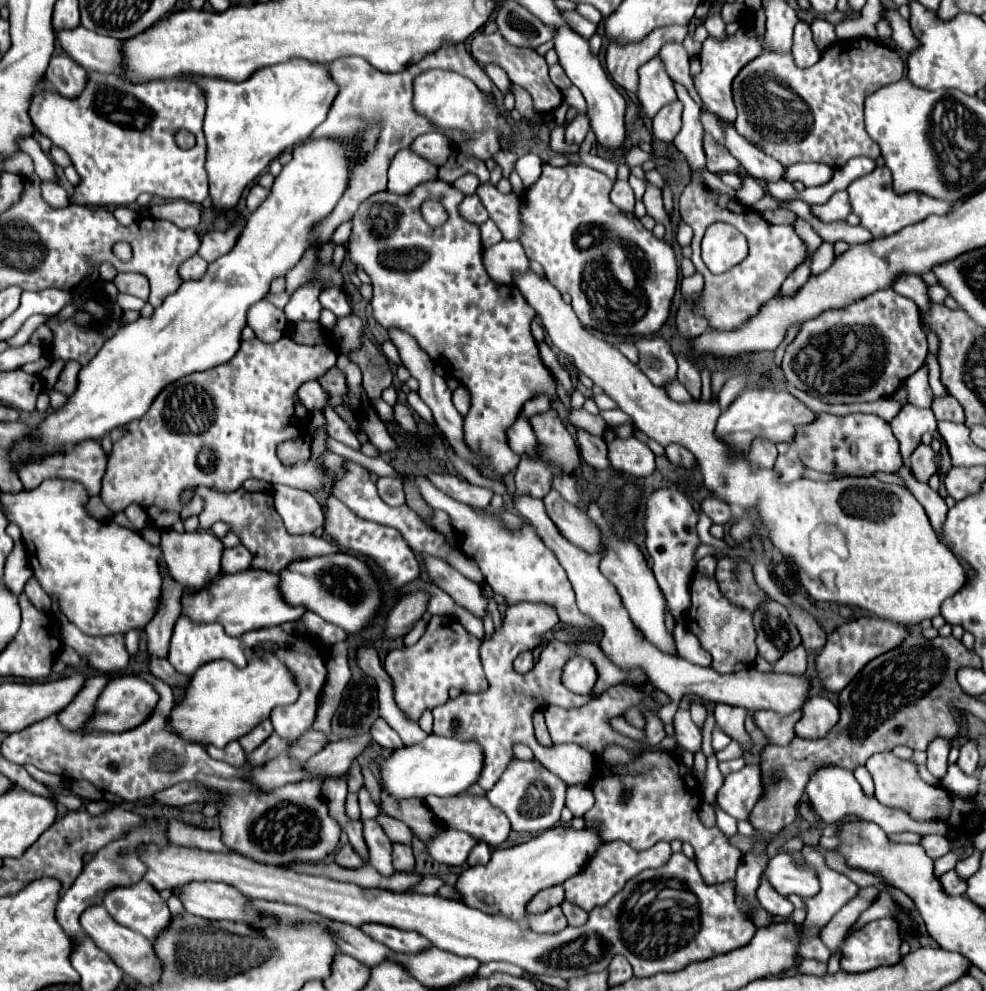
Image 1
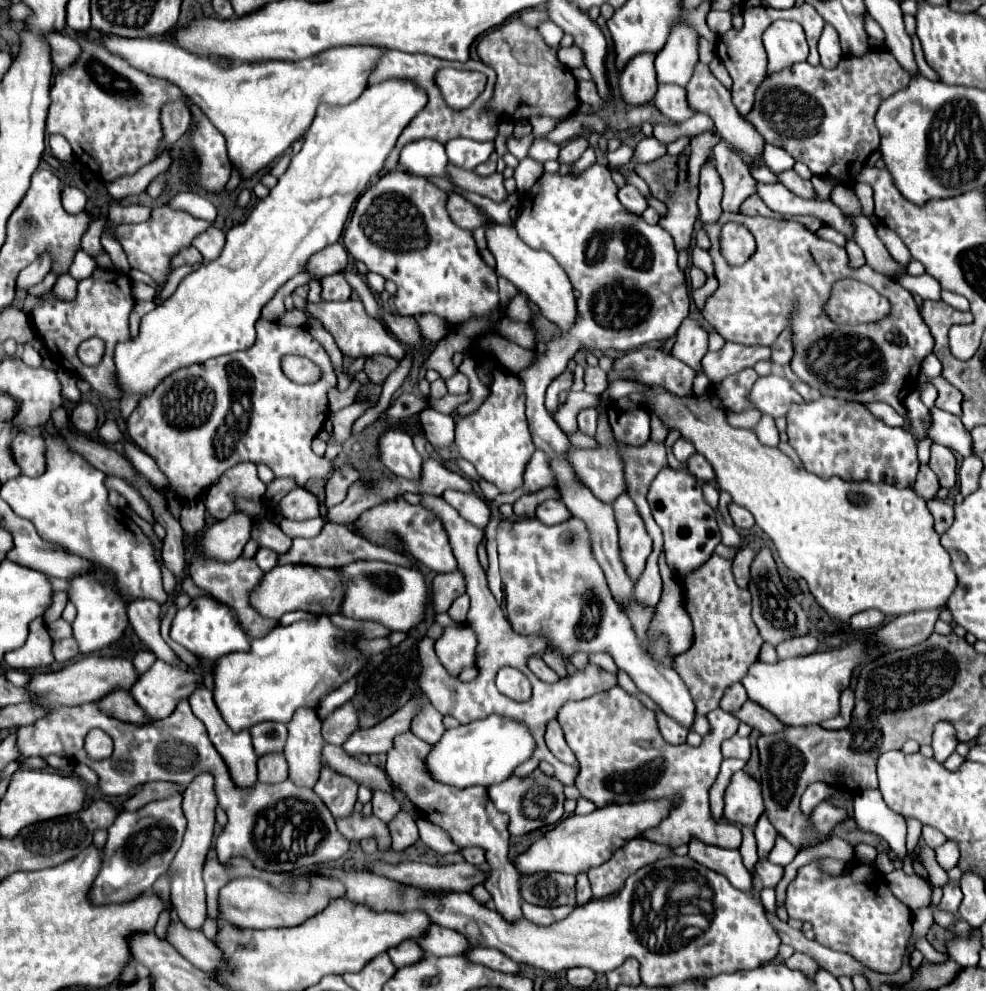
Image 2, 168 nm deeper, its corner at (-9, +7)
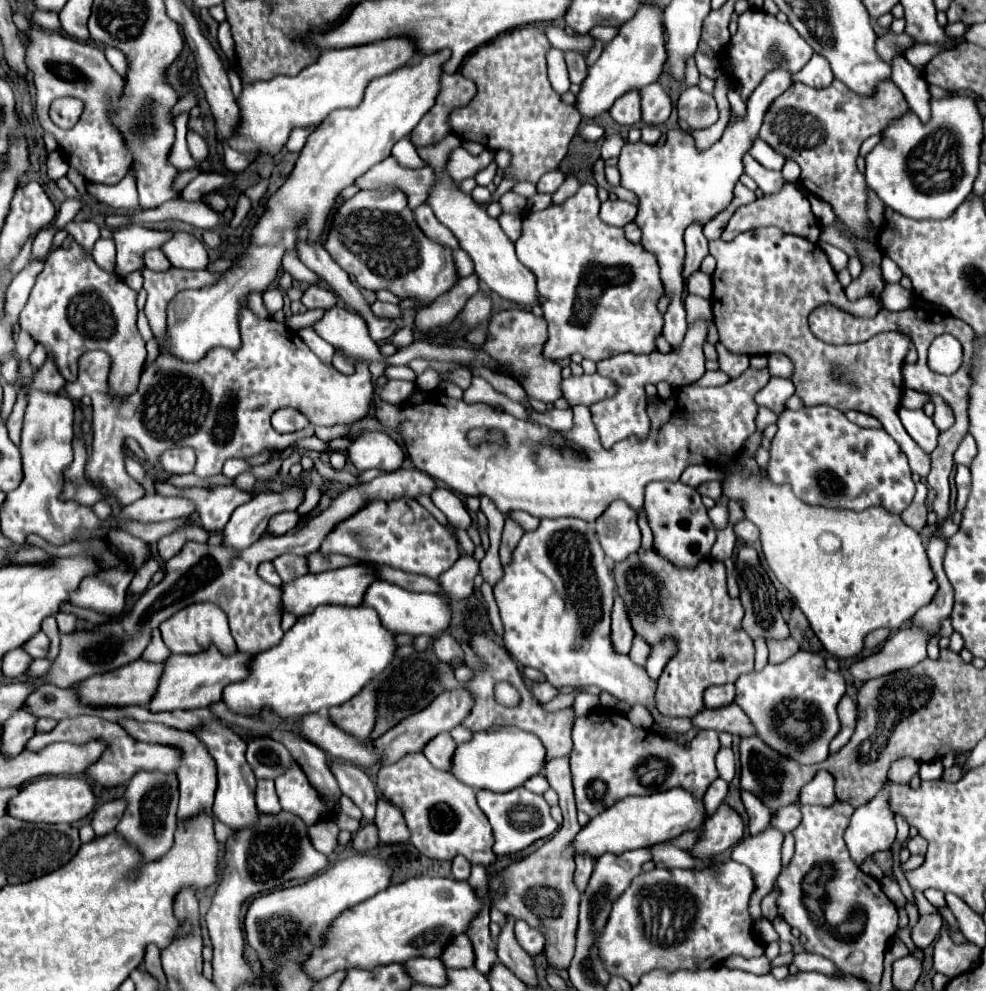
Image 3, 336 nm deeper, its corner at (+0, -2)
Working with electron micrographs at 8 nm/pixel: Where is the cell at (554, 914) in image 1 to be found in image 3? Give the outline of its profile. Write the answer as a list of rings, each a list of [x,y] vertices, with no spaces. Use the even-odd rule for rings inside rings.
[[[517,921],[517,923],[515,923],[515,937],[517,937],[519,945],[521,945],[527,953],[531,953],[531,955],[541,953],[543,947],[545,947],[545,943],[543,943],[543,933],[535,931],[535,927],[531,927],[527,921]]]

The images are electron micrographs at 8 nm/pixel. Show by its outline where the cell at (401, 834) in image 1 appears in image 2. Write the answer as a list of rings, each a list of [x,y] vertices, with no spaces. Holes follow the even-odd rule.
[[[372,790],[372,808],[374,816],[388,822],[388,818],[394,818],[396,810],[400,810],[400,804],[394,800],[392,794],[386,794],[382,790]]]

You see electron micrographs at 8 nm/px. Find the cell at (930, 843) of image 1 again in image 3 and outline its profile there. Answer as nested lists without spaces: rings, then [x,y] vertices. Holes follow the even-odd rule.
[[[917,835],[917,837],[907,841],[907,849],[911,851],[911,855],[925,855],[927,853],[927,841],[921,835]]]

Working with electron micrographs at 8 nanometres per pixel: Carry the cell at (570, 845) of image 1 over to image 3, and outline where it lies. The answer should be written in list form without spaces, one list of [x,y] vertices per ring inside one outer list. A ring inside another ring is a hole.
[[[671,789],[665,793],[655,793],[647,797],[627,797],[607,811],[603,811],[599,817],[589,819],[589,823],[575,835],[571,841],[575,855],[591,855],[593,861],[597,861],[597,855],[603,853],[623,853],[629,849],[639,847],[653,847],[655,843],[669,841],[683,831],[695,829],[705,819],[703,801],[697,801],[689,791],[685,789]]]

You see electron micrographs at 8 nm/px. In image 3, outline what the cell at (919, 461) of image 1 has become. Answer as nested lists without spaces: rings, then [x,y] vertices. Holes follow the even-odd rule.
[[[917,483],[917,493],[913,497],[913,503],[901,513],[901,519],[917,531],[921,531],[925,527],[925,517],[927,517],[925,495],[927,495],[927,487],[923,483]]]

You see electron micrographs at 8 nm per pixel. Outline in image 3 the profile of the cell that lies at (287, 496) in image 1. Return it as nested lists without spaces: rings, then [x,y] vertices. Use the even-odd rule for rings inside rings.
[[[283,511],[279,515],[273,515],[269,521],[269,531],[275,535],[285,535],[289,529],[293,529],[299,523],[301,515],[297,511]]]

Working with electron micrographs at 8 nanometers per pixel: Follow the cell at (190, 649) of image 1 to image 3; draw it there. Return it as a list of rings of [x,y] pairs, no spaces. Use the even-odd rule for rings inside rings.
[[[195,603],[193,607],[185,607],[183,611],[175,613],[171,619],[161,623],[161,635],[165,645],[175,651],[175,653],[199,653],[211,645],[215,645],[221,653],[235,653],[235,641],[229,633],[229,625],[227,625],[227,615],[223,615],[223,611],[219,611],[219,607],[215,607],[213,603]]]

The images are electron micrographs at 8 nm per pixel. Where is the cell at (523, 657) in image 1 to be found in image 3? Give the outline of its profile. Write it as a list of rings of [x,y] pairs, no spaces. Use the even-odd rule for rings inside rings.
[[[533,681],[533,695],[541,701],[541,703],[547,703],[551,701],[555,695],[559,695],[559,691],[555,687],[551,687],[551,683],[547,681]]]

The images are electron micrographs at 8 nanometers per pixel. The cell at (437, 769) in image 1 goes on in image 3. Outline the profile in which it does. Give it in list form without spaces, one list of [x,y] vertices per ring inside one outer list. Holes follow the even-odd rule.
[[[497,727],[473,733],[473,737],[465,743],[459,743],[451,757],[451,775],[461,783],[487,789],[493,793],[507,793],[519,785],[523,785],[529,777],[537,775],[543,767],[545,747],[533,733],[521,731],[517,727]]]

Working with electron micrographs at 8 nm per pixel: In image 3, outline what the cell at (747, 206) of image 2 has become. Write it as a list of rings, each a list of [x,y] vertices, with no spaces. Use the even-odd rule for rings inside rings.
[[[787,183],[787,185],[783,187],[783,191],[779,191],[779,193],[775,193],[775,195],[765,195],[763,199],[757,199],[757,201],[753,201],[753,203],[749,203],[749,205],[739,207],[739,209],[733,213],[731,221],[727,223],[727,227],[725,227],[723,235],[721,235],[721,239],[731,241],[731,239],[735,239],[739,233],[743,233],[743,231],[747,231],[747,229],[769,227],[769,225],[775,225],[775,227],[779,227],[781,231],[787,231],[787,233],[791,233],[791,235],[799,235],[799,237],[803,235],[803,239],[807,239],[807,241],[811,241],[811,243],[815,243],[815,241],[819,239],[819,233],[821,233],[819,219],[813,215],[807,197],[801,195],[801,193],[797,193],[797,189],[795,189],[791,183]]]

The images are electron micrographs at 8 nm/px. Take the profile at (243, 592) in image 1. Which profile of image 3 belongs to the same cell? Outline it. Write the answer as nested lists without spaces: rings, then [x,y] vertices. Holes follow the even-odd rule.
[[[353,565],[353,567],[341,567],[333,571],[323,571],[317,575],[301,575],[289,583],[281,585],[283,595],[283,611],[293,613],[297,617],[311,613],[319,605],[345,605],[345,607],[357,607],[363,601],[363,593],[367,585],[375,579],[373,571],[367,565]]]

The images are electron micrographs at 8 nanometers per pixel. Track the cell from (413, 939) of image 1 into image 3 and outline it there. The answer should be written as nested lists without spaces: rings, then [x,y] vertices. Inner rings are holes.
[[[457,935],[457,937],[443,949],[443,955],[441,955],[439,959],[443,959],[443,965],[445,965],[447,969],[473,967],[475,955],[473,955],[473,947],[471,947],[467,935]]]

